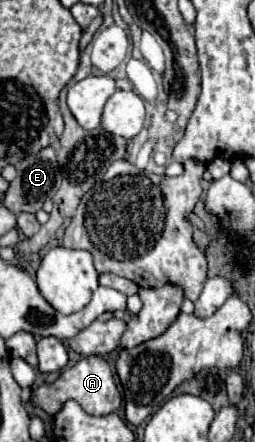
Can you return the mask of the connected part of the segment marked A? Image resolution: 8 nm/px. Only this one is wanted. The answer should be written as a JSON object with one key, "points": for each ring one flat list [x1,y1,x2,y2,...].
{"points":[[85,356,85,358,81,358,75,366,65,368,61,372,61,376,53,384,43,384,43,386,35,388,33,394,31,394,31,402,35,406,41,406,49,416,55,416,55,412,61,408,61,404,65,400,77,400,81,404,81,408,91,416,111,414,123,402,121,394,119,394,119,390,115,386,111,366,101,356]]}

